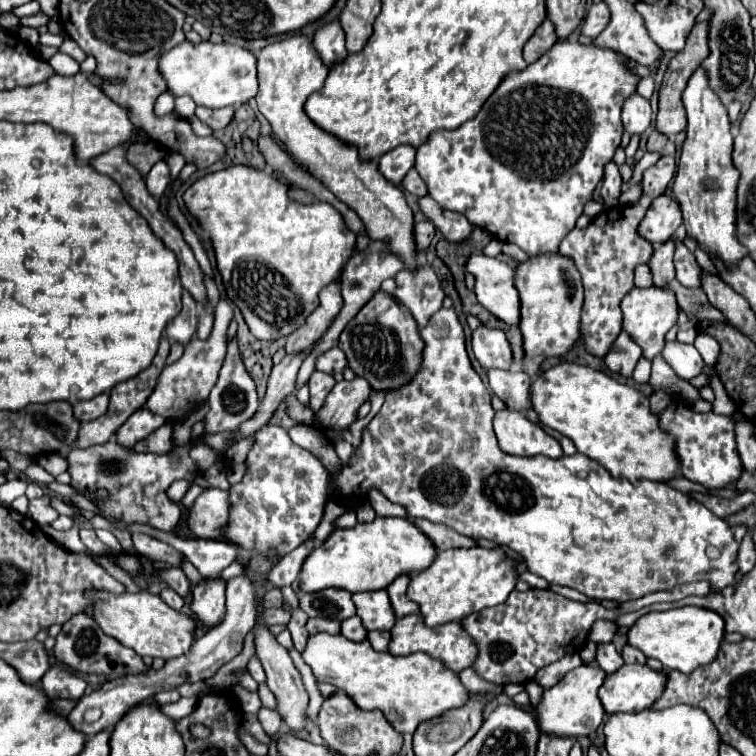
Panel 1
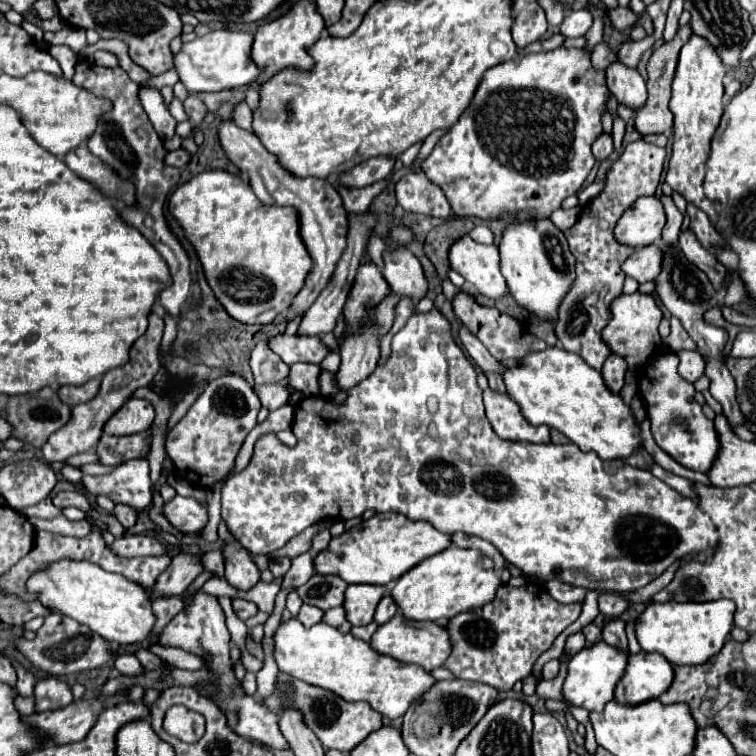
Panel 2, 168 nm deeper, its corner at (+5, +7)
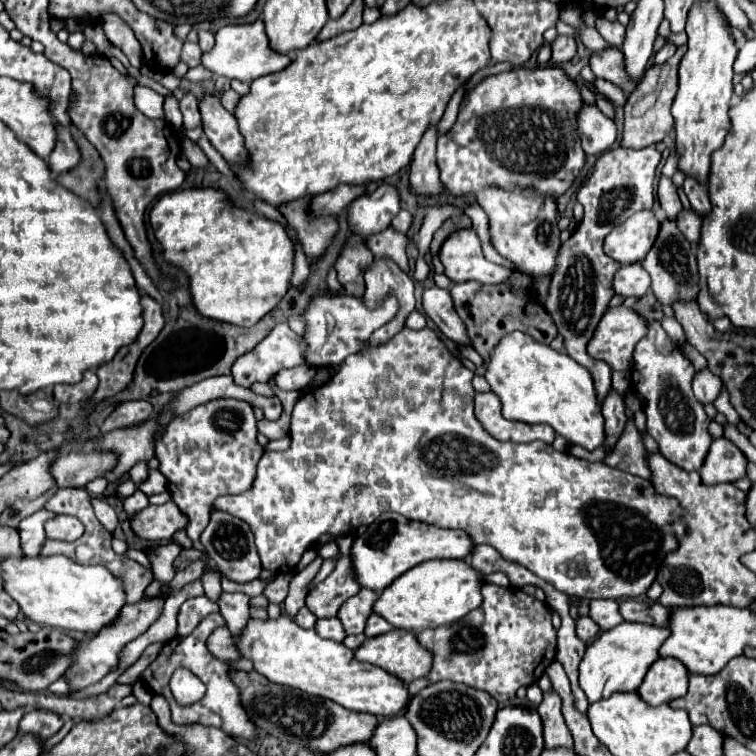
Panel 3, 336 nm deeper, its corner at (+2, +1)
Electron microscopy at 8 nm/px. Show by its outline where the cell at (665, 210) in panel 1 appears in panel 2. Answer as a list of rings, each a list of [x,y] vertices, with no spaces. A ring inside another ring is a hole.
[[[654,195],[640,197],[618,219],[614,237],[628,247],[646,247],[660,241],[664,223],[666,215],[660,199]]]

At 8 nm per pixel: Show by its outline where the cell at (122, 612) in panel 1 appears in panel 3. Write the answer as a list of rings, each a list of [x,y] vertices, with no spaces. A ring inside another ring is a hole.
[[[65,555],[3,559],[5,591],[19,603],[21,611],[39,625],[49,625],[75,633],[99,633],[121,613],[125,589],[121,579],[113,577],[101,565],[81,565]]]

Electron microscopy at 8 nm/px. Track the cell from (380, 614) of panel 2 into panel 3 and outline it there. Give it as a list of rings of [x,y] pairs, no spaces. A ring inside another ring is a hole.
[[[373,613],[369,619],[367,619],[367,625],[365,625],[365,635],[367,637],[375,637],[375,635],[381,635],[381,633],[387,633],[391,631],[393,625],[389,625],[389,621],[377,617],[377,613]]]

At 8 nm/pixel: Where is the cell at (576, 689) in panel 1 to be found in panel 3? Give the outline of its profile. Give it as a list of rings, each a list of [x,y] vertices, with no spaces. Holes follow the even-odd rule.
[[[621,623],[615,629],[601,633],[593,643],[587,645],[587,651],[579,663],[579,687],[585,691],[587,701],[595,703],[599,699],[607,699],[613,693],[631,693],[635,691],[647,669],[653,661],[659,659],[657,651],[661,643],[667,639],[669,629],[651,627],[641,623]]]

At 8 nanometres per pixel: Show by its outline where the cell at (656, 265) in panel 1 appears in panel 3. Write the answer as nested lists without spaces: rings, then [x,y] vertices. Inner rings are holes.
[[[629,263],[621,265],[621,269],[615,273],[613,287],[615,293],[625,295],[625,297],[643,297],[649,291],[649,273],[645,273],[641,263]]]

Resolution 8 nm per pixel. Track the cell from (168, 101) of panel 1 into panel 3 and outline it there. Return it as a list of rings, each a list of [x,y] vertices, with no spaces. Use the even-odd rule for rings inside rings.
[[[59,125],[57,129],[59,129],[57,149],[51,153],[49,169],[59,177],[59,175],[67,173],[69,169],[75,169],[81,163],[81,151],[79,151],[77,143],[73,141],[73,137],[71,137],[67,127]]]

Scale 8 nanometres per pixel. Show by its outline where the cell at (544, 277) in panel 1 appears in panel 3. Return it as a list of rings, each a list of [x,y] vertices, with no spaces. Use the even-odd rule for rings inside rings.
[[[485,189],[477,195],[477,203],[489,215],[493,247],[501,257],[513,263],[513,271],[527,275],[531,279],[551,279],[561,249],[557,201],[551,197],[541,197],[533,191]]]

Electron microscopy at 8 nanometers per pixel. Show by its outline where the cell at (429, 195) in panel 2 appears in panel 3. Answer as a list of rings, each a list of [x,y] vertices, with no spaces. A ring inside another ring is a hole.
[[[431,127],[417,145],[417,151],[413,153],[409,185],[415,195],[439,197],[443,193],[443,185],[439,181],[439,169],[435,163],[435,143],[437,143],[437,131]]]

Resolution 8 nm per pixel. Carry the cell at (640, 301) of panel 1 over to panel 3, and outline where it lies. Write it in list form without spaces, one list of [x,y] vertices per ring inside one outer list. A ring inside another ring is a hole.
[[[619,305],[607,309],[595,335],[589,341],[589,355],[603,359],[611,369],[627,371],[633,365],[633,349],[645,337],[649,321],[635,309]]]

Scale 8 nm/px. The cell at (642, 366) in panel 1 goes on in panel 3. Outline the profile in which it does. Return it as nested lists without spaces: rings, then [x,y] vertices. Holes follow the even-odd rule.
[[[633,417],[627,419],[627,425],[615,445],[615,451],[605,459],[607,465],[613,465],[621,471],[639,475],[643,479],[649,479],[649,465],[645,465],[645,447],[641,443],[641,435],[635,427]]]

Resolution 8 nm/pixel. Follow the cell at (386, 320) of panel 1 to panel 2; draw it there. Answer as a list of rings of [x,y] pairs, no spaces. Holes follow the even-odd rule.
[[[372,261],[362,263],[358,267],[354,287],[350,289],[346,305],[344,305],[348,331],[350,327],[354,327],[354,323],[358,323],[358,319],[362,319],[362,311],[366,311],[366,307],[374,307],[374,303],[378,303],[378,299],[386,297],[388,293],[390,289],[386,287],[386,281],[382,279],[380,269]]]

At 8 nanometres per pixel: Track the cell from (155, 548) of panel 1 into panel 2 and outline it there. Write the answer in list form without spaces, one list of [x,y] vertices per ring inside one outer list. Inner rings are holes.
[[[116,505],[114,507],[114,517],[124,525],[124,529],[130,529],[134,525],[134,509],[128,505]]]

